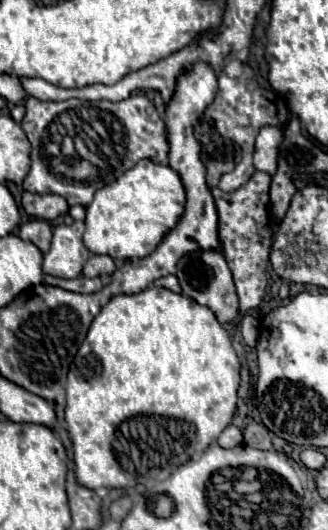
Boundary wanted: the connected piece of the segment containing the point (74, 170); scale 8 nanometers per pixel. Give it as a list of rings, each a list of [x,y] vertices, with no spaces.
[[[142,94],[122,102],[84,102],[78,98],[42,102],[28,96],[22,128],[32,144],[32,166],[24,178],[24,190],[58,194],[66,198],[70,206],[88,206],[94,192],[106,186],[106,180],[108,184],[118,180],[142,158],[150,158],[154,164],[168,164],[164,120]]]

